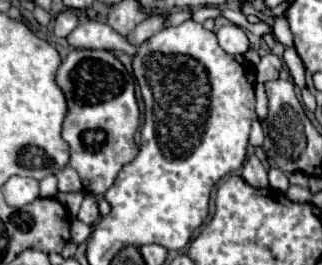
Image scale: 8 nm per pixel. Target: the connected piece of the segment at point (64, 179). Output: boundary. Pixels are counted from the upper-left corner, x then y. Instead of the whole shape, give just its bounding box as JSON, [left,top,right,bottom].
[57,167,81,191]

